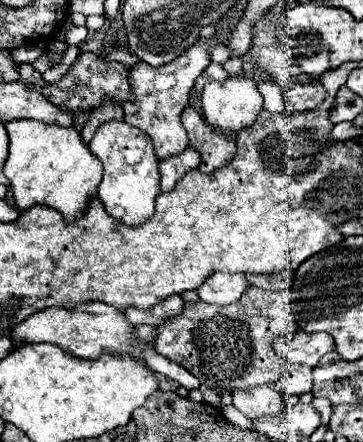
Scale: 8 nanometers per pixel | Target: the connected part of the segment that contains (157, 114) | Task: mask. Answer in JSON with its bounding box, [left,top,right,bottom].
[123,43,217,159]

